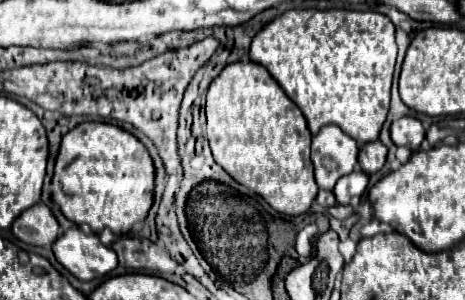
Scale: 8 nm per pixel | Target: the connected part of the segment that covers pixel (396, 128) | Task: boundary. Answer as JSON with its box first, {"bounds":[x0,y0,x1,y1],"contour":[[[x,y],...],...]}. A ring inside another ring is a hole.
{"bounds":[390,116,424,152],"contour":[[[404,116],[404,118],[394,120],[390,134],[392,134],[392,142],[396,146],[410,146],[412,152],[416,152],[424,140],[422,124],[418,118],[412,118],[412,116]]]}

